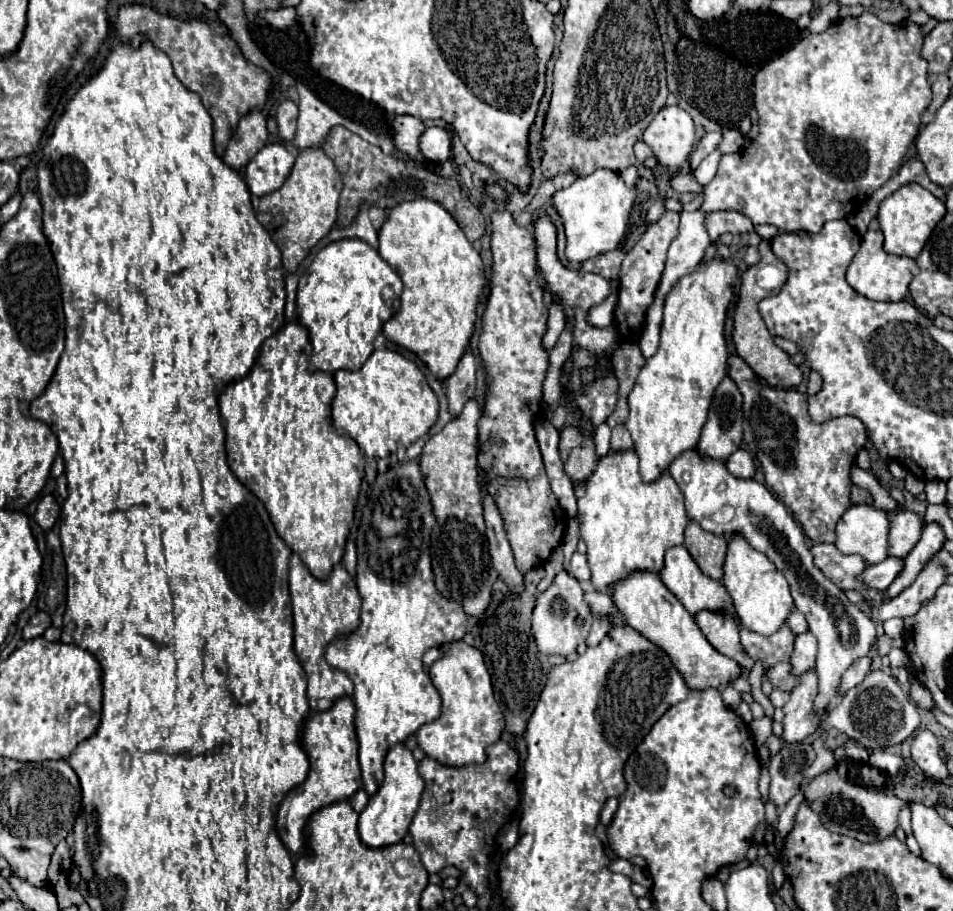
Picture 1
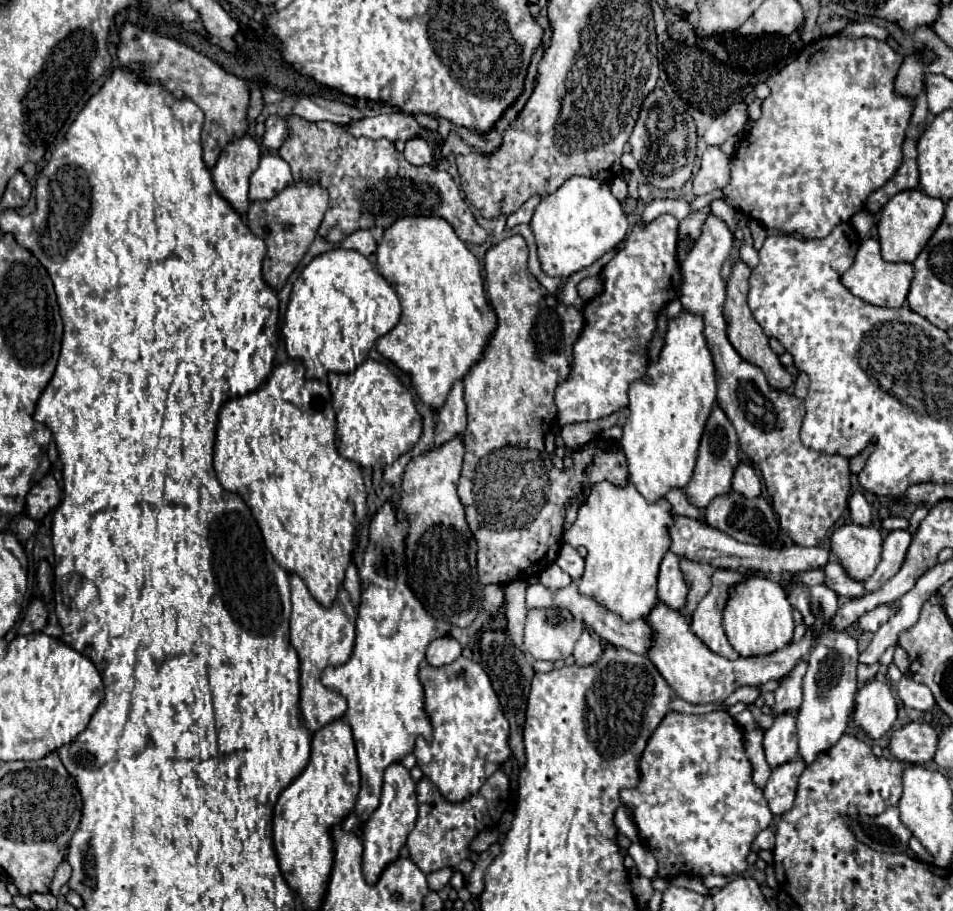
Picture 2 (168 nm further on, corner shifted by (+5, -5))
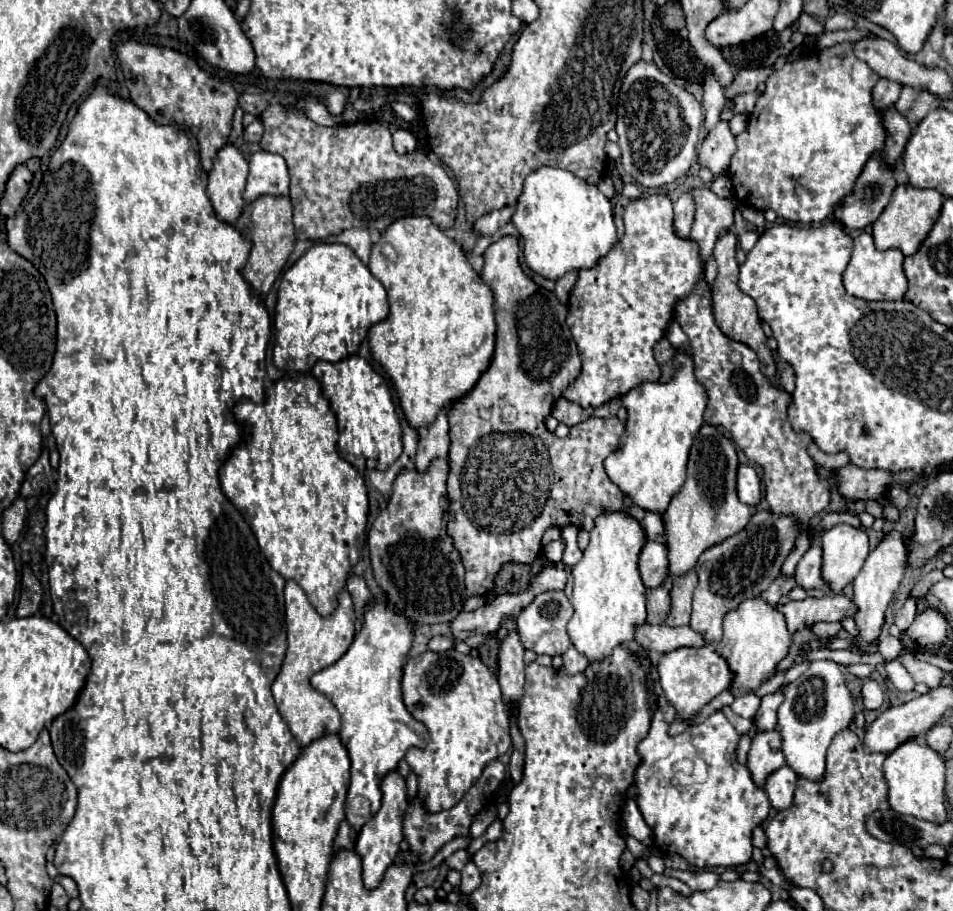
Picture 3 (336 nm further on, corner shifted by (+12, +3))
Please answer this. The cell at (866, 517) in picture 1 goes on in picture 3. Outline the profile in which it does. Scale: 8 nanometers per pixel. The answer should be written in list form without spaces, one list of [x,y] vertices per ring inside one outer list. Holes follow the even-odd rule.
[[[838,524],[822,534],[824,582],[832,592],[844,590],[864,566],[868,556],[868,536],[862,528]]]

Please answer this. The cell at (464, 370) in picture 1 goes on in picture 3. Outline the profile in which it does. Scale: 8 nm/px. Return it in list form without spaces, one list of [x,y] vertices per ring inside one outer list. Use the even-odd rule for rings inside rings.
[[[442,410],[434,424],[424,430],[424,436],[420,436],[418,442],[418,454],[416,454],[416,470],[426,470],[428,462],[432,458],[446,458],[448,456],[448,410]]]

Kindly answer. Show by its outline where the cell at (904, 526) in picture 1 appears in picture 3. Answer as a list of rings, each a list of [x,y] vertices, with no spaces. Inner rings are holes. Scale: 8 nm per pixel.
[[[890,532],[884,536],[884,540],[878,544],[876,550],[872,550],[860,570],[860,574],[854,580],[854,602],[856,602],[856,628],[858,628],[858,636],[850,638],[850,642],[854,644],[854,648],[864,654],[866,644],[872,644],[878,640],[882,626],[884,626],[884,616],[888,610],[888,604],[892,600],[892,594],[898,590],[900,580],[904,576],[906,570],[906,558],[908,558],[908,550],[906,544],[902,540],[902,536],[898,532]]]

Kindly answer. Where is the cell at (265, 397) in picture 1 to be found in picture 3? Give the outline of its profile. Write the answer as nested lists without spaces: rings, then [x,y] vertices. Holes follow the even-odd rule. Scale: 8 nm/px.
[[[312,376],[278,380],[266,392],[266,400],[262,404],[240,400],[234,408],[234,416],[246,426],[248,440],[234,448],[224,462],[220,470],[222,492],[246,518],[258,540],[260,552],[266,556],[270,566],[284,576],[284,580],[300,584],[316,612],[320,616],[328,616],[338,606],[338,594],[344,590],[352,566],[358,564],[368,518],[364,480],[350,462],[340,458],[336,450],[336,416],[330,410],[328,400],[322,396],[320,384]]]

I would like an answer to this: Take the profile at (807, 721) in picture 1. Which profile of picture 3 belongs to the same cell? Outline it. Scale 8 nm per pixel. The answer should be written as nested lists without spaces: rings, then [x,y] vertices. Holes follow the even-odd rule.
[[[778,728],[772,732],[762,732],[752,738],[752,748],[748,752],[748,770],[752,774],[752,780],[756,786],[764,786],[766,778],[776,772],[780,766],[784,766],[784,754],[782,754],[782,738]]]

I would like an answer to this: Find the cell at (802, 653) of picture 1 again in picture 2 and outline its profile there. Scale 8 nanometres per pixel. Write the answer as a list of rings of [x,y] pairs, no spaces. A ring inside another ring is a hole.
[[[799,660],[797,666],[783,678],[779,678],[779,686],[775,690],[775,708],[773,714],[781,714],[787,710],[797,710],[803,702],[803,674],[807,672],[807,662]]]

